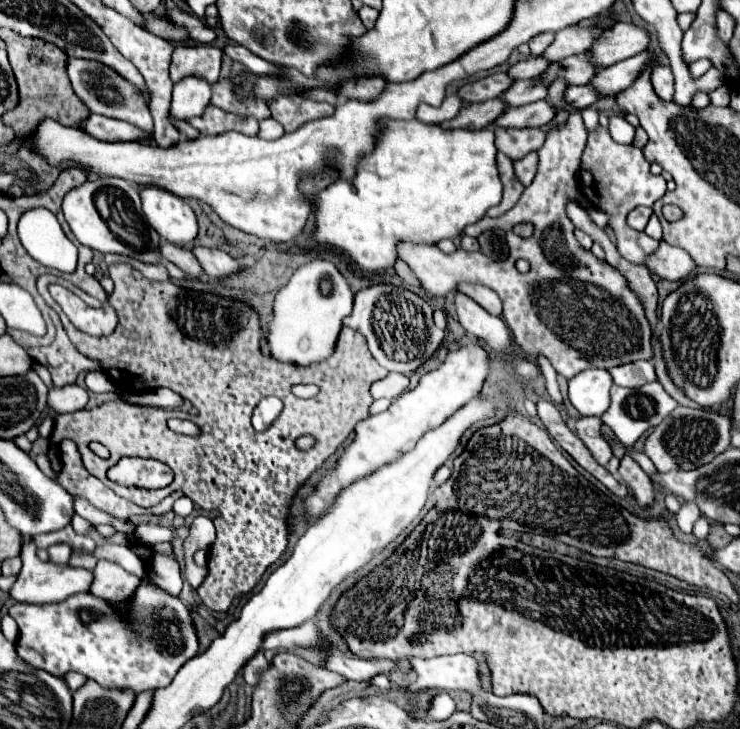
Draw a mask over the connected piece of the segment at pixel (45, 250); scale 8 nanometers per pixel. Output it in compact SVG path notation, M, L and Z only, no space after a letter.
M29 209L19 219L19 239L27 253L45 267L73 273L77 247L65 237L57 217L47 209Z

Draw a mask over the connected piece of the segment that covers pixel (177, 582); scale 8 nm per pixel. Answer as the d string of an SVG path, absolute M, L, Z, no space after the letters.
M157 555L153 559L153 565L147 571L147 577L153 583L157 583L161 589L171 593L173 597L179 597L179 593L183 589L183 579L179 575L179 563L169 559L169 557Z

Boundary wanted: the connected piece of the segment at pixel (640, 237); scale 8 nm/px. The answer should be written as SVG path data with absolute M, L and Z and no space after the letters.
M597 127L595 131L589 131L587 147L583 151L581 169L579 169L579 189L585 195L585 199L603 211L609 217L609 227L615 233L617 249L619 253L631 261L641 265L643 259L657 249L657 241L647 237L645 233L639 233L627 225L628 213L641 205L649 207L665 195L665 179L661 175L653 175L649 171L649 163L641 149L633 145L619 145L609 137L609 131L605 127Z

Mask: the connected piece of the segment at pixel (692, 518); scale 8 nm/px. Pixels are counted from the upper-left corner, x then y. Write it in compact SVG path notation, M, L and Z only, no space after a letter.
M685 501L685 503L681 505L679 513L677 513L677 525L679 525L679 529L681 529L683 533L691 533L693 523L695 523L699 517L701 517L699 507L697 507L695 503L691 503L691 501Z

